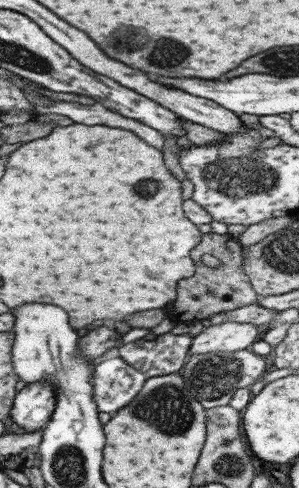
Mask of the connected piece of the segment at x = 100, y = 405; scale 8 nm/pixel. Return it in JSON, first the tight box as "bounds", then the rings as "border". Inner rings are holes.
{"bounds":[91,358,147,413],"border":[[[122,358],[99,362],[93,368],[91,385],[98,412],[115,413],[138,395],[147,376]]]}

